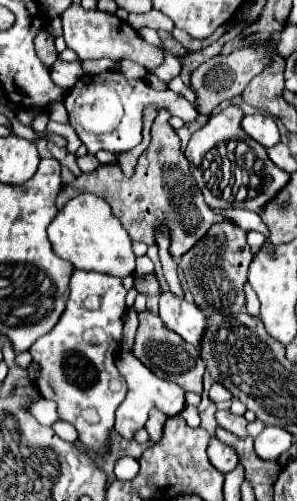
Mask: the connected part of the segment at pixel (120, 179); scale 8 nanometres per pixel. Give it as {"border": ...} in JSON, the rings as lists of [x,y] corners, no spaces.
{"border":[[[161,111],[151,127],[151,143],[141,153],[135,175],[131,179],[125,179],[117,165],[99,165],[93,173],[83,173],[75,179],[75,183],[65,185],[57,195],[57,209],[61,209],[69,199],[81,193],[93,193],[101,199],[105,199],[111,205],[113,215],[121,221],[125,231],[129,233],[131,241],[141,241],[151,245],[155,241],[155,227],[159,223],[167,223],[171,227],[171,255],[175,261],[179,261],[215,223],[231,221],[223,215],[217,217],[217,213],[203,201],[203,195],[191,177],[189,163],[180,148],[181,141],[175,131],[169,127],[167,111]]]}

